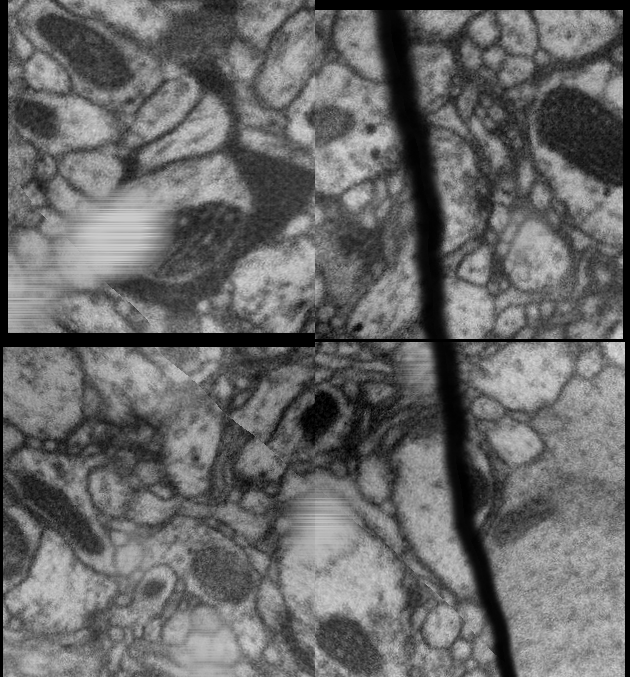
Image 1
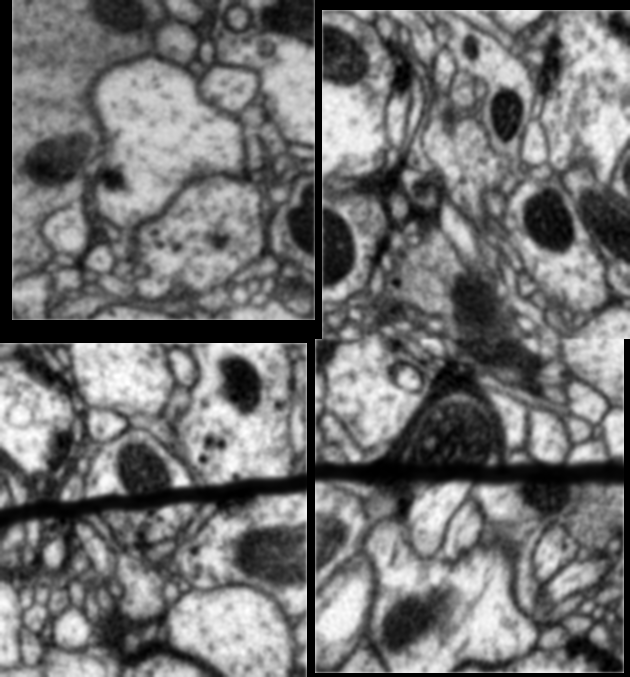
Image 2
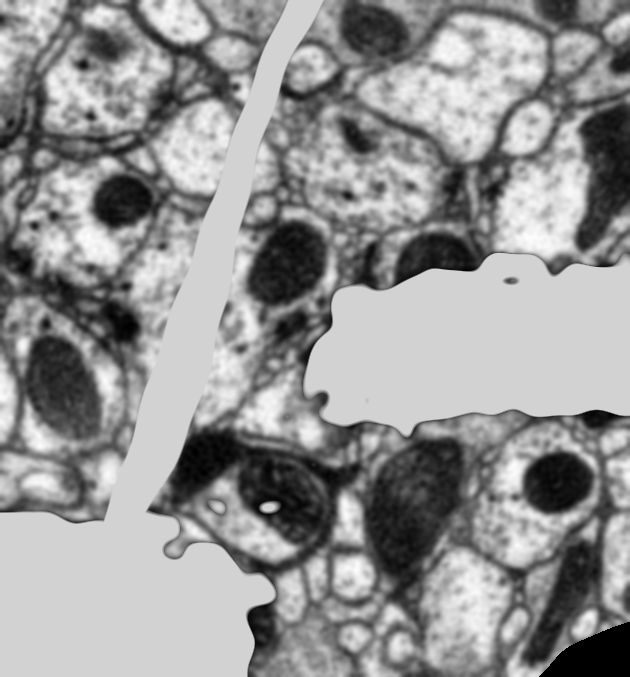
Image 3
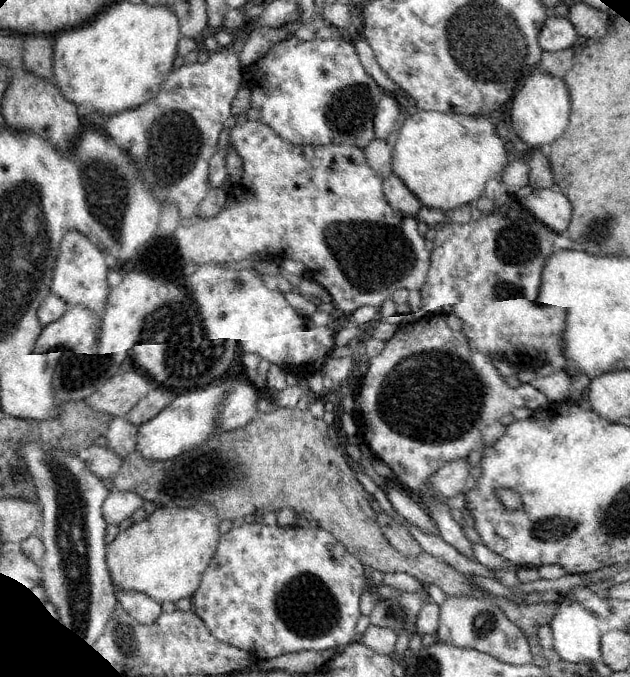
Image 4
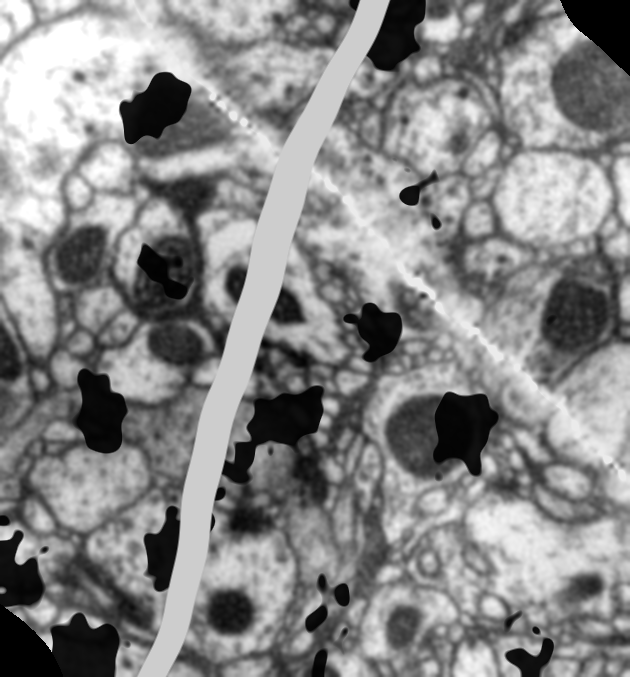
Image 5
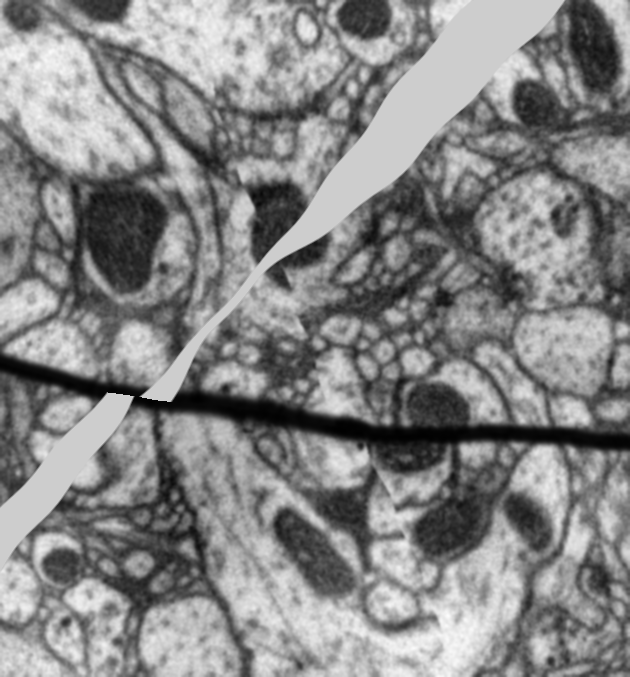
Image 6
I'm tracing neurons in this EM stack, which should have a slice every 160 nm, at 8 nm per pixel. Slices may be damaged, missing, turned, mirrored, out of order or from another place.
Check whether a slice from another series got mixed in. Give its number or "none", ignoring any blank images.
none

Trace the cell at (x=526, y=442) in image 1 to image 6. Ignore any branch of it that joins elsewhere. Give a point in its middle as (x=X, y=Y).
(x=60, y=209)

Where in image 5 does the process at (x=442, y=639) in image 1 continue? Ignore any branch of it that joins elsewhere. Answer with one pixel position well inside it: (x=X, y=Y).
(x=569, y=483)

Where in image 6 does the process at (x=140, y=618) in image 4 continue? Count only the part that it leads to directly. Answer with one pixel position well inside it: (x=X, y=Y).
(x=623, y=373)

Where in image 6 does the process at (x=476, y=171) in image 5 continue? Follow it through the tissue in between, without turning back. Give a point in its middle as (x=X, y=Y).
(x=64, y=415)

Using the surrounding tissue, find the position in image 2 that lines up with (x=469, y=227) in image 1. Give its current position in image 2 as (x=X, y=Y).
(x=113, y=473)

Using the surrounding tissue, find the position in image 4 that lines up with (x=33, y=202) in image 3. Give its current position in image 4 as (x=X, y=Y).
(x=293, y=44)

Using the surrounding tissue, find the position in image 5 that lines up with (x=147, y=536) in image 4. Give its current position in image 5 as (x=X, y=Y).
(x=67, y=467)

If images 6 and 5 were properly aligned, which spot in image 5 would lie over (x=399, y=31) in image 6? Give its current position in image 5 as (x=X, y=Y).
(x=379, y=618)

